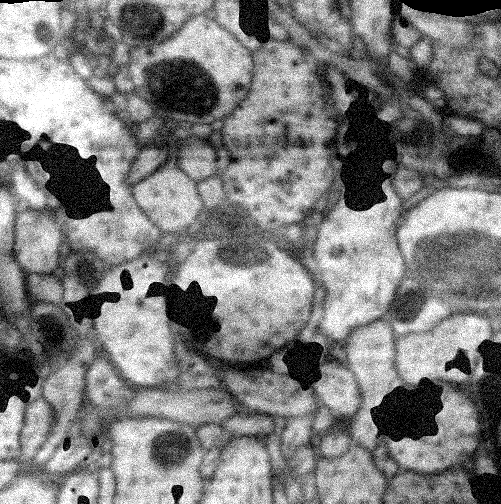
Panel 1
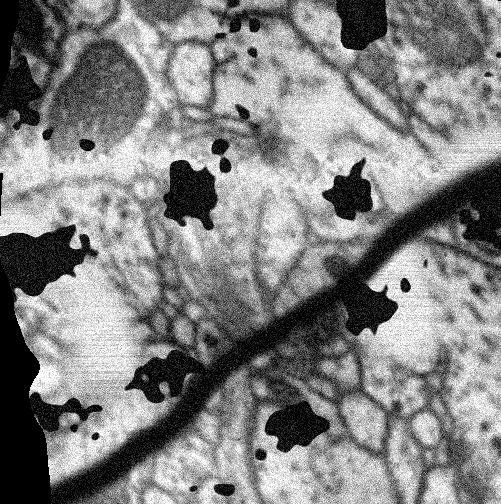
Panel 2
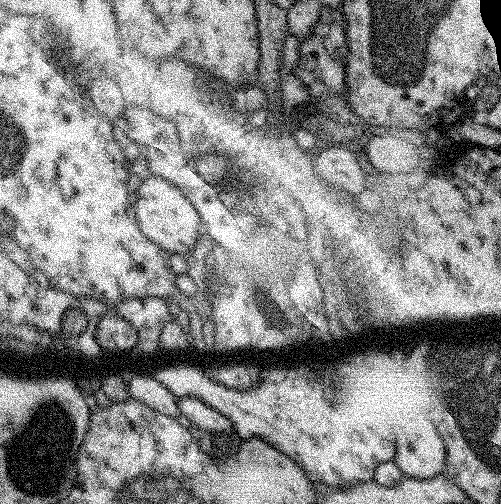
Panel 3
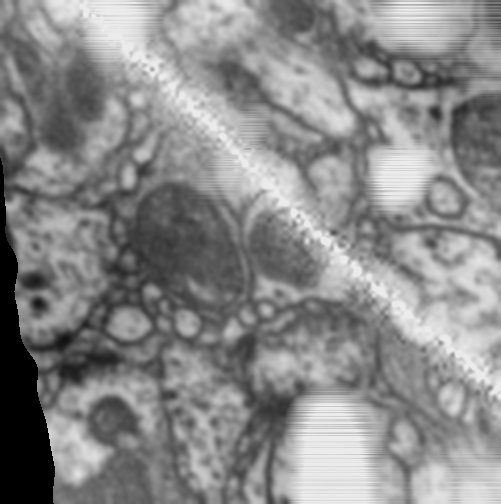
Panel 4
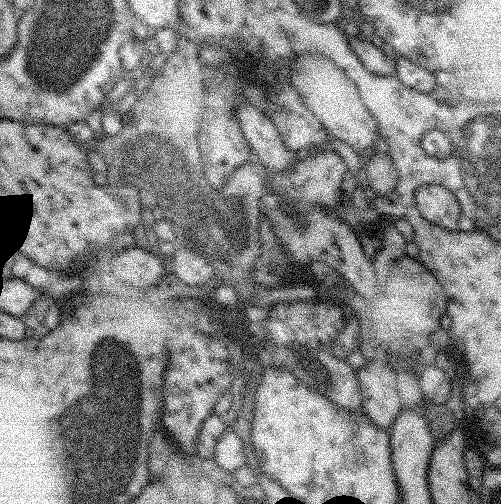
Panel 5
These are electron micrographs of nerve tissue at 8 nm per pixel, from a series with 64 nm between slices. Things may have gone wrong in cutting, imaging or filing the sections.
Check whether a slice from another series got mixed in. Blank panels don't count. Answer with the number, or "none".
1

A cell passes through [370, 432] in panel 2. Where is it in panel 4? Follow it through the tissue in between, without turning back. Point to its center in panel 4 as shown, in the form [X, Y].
[405, 443]

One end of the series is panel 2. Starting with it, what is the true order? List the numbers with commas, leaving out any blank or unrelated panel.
2, 3, 5, 4

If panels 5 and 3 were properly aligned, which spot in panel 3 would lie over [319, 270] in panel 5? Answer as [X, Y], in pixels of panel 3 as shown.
[236, 196]

